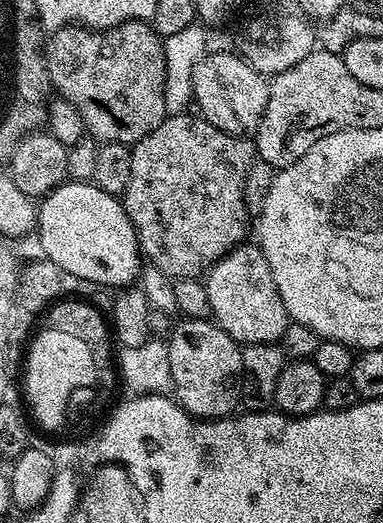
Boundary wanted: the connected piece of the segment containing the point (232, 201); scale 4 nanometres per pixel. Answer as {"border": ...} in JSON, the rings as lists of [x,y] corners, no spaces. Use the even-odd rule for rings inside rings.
{"border":[[[193,112],[169,114],[161,121],[159,128],[155,128],[147,136],[140,138],[138,142],[132,143],[131,180],[127,183],[123,195],[123,205],[137,233],[138,247],[142,255],[147,259],[148,265],[159,268],[172,280],[178,278],[200,279],[208,271],[209,267],[218,262],[224,254],[230,254],[234,248],[242,245],[246,241],[245,233],[248,230],[250,233],[251,230],[251,219],[243,200],[243,184],[247,180],[247,172],[253,167],[254,161],[255,146],[248,137],[223,132],[219,128],[215,128],[215,124],[211,124],[206,118],[202,118]]]}

